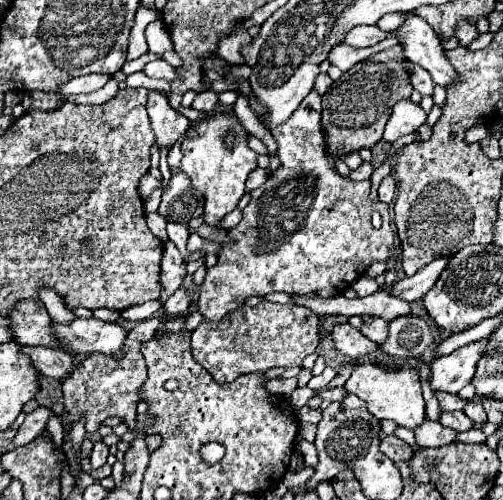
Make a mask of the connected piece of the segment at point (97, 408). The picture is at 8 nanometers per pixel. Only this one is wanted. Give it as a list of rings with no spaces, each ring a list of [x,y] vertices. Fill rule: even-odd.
[[[157,316],[139,322],[127,334],[121,358],[111,358],[109,354],[89,354],[83,362],[79,362],[73,368],[73,372],[63,380],[63,396],[65,396],[65,412],[67,412],[65,420],[75,424],[79,416],[85,416],[87,432],[97,432],[107,418],[117,417],[121,418],[121,422],[131,432],[135,430],[135,422],[137,422],[135,406],[139,402],[139,388],[147,376],[147,366],[139,348],[155,334],[159,324],[161,320]]]

